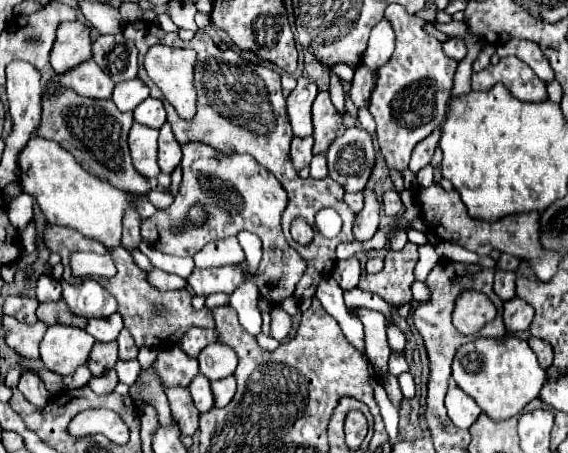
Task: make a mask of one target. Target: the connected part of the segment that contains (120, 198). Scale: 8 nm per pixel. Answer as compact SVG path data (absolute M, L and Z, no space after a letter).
M34 135L20 151L18 165L22 189L36 199L50 225L76 229L82 235L104 243L106 247L120 245L122 215L126 207L134 205L142 219L148 219L156 213L156 207L148 201L148 197L132 197L112 185L106 185L106 181L100 181L86 173L66 149L56 145L56 141L48 141Z

